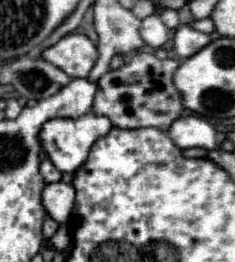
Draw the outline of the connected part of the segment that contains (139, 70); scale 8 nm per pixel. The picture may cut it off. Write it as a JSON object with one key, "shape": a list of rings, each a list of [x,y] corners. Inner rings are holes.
{"shape":[[[138,51],[130,63],[122,65],[116,71],[108,71],[98,79],[98,95],[94,99],[94,113],[106,115],[112,125],[120,129],[138,129],[138,127],[158,127],[168,129],[174,119],[184,111],[182,95],[174,87],[174,71],[178,61],[174,59],[156,59],[154,53]]]}

